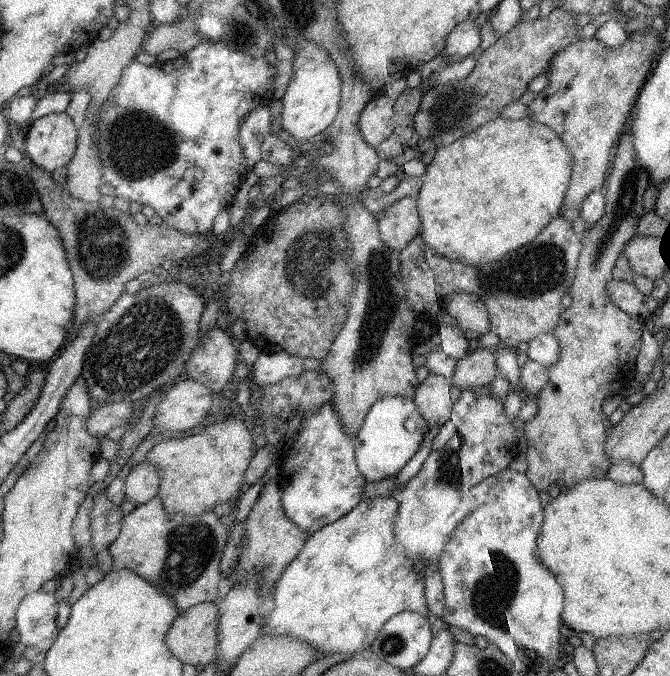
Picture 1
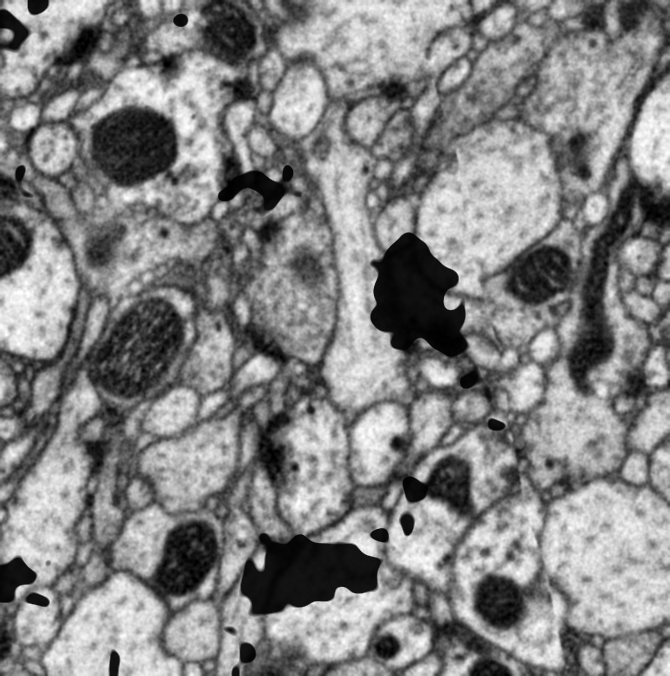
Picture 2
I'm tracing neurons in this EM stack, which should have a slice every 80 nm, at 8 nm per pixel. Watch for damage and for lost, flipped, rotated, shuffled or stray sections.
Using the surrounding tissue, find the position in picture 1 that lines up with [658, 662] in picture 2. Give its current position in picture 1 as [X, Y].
[647, 663]

